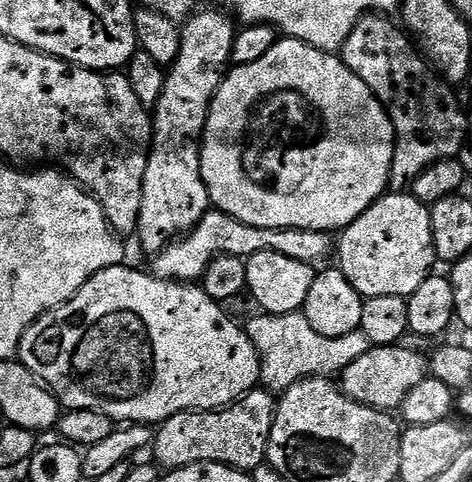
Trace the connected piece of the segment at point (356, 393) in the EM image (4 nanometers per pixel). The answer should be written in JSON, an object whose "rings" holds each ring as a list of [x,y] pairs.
{"rings":[[[403,344],[377,345],[346,366],[338,377],[338,384],[344,394],[358,403],[375,409],[399,410],[404,404],[406,395],[410,395],[410,391],[414,391],[414,387],[418,387],[418,383],[422,383],[430,373],[426,357],[415,353],[412,349],[404,348]]]}

